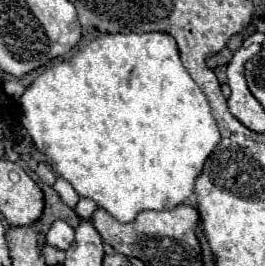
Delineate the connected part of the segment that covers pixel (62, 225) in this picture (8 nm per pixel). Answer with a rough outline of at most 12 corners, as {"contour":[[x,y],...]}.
{"contour":[[54,222],[46,234],[50,246],[68,250],[76,230]]}

